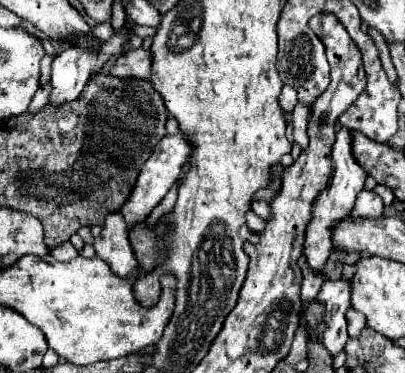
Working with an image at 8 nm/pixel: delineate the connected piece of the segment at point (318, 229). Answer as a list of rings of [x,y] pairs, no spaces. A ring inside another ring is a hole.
[[[343,127],[337,133],[337,141],[333,145],[331,159],[333,159],[333,171],[331,171],[327,187],[323,189],[323,193],[319,195],[319,199],[317,199],[317,203],[313,207],[313,219],[311,219],[309,227],[307,227],[307,239],[305,239],[305,261],[307,261],[307,267],[317,275],[325,273],[325,263],[329,261],[329,255],[333,251],[333,237],[331,237],[333,225],[337,225],[337,221],[343,221],[343,219],[349,217],[349,213],[351,213],[351,209],[355,205],[357,193],[363,191],[363,183],[367,179],[365,169],[359,167],[357,161],[353,159],[351,131],[349,129]]]

